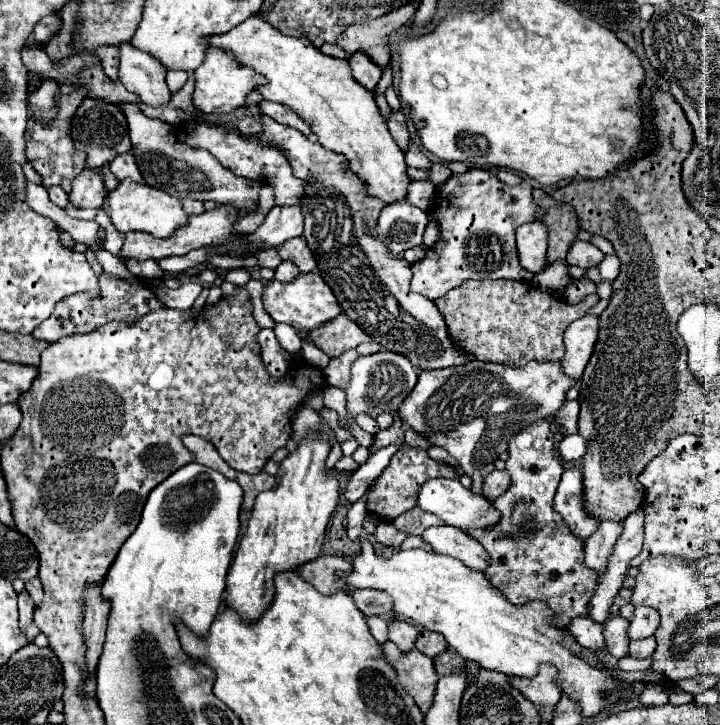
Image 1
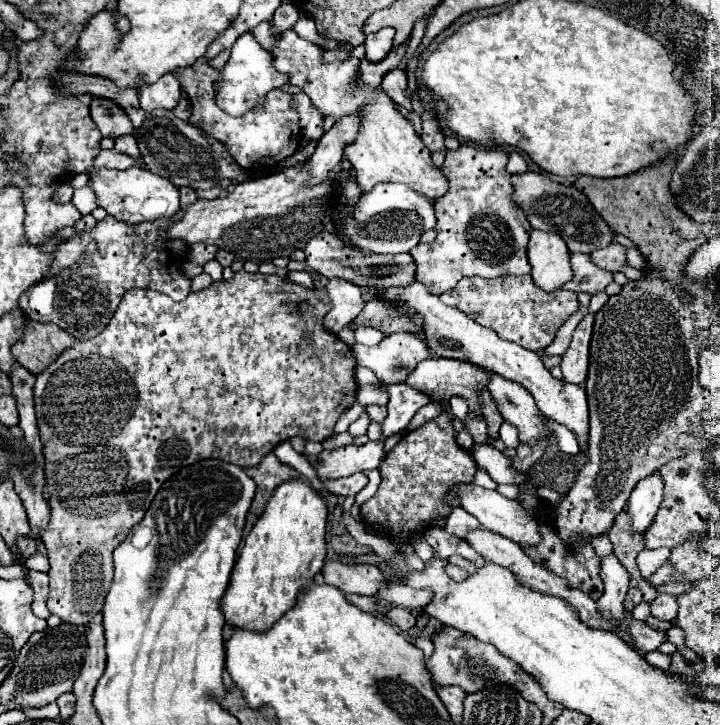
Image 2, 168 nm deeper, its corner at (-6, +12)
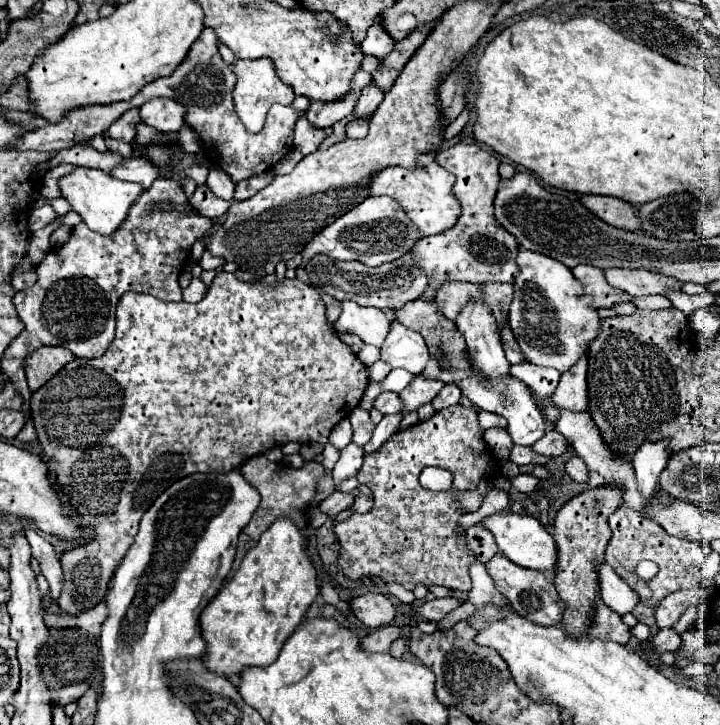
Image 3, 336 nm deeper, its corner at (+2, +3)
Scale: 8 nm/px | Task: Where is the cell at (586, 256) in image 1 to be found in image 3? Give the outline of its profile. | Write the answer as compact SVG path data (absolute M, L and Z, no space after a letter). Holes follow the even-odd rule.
M606 269L606 281L630 295L666 295L668 291L680 291L682 283L672 277L660 277L658 273Z

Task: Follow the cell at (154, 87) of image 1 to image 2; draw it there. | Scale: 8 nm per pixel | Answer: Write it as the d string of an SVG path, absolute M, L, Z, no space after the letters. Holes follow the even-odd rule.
M164 74L154 84L142 84L140 92L140 106L146 110L152 108L168 108L172 110L180 100L180 82L174 74Z

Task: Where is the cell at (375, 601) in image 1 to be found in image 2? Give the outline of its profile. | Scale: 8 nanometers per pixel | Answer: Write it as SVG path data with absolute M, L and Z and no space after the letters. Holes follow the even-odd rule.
M388 582L386 588L382 588L376 596L386 602L392 602L394 606L422 608L424 604L428 604L428 598L432 598L432 592L416 590L416 588L410 588L404 584L396 584L396 582Z

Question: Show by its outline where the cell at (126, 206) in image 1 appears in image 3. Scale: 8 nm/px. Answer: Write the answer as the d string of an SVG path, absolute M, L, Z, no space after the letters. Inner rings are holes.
M78 167L72 173L60 177L58 187L60 187L62 197L70 203L72 211L76 211L92 231L98 231L104 235L114 233L122 225L122 221L128 215L128 209L132 207L136 197L144 191L142 185L120 181L120 179L110 177L106 171L84 169L84 167Z

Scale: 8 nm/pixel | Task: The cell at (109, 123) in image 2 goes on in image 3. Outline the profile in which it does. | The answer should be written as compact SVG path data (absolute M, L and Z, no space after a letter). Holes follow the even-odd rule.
M130 109L126 111L118 121L114 121L106 133L110 133L112 139L122 139L122 141L132 141L136 137L136 125L140 123L140 115L138 109Z

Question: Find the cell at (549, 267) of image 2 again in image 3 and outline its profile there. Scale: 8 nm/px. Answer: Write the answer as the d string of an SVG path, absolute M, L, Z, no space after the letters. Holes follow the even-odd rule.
M520 249L516 263L518 277L514 279L514 297L508 319L522 355L528 363L554 367L560 373L566 373L582 359L582 355L588 355L588 347L602 327L602 317L566 265L524 249Z

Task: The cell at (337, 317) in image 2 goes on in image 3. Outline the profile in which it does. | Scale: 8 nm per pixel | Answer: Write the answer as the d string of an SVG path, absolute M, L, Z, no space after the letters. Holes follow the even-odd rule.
M342 301L342 313L334 323L334 329L354 333L364 339L364 343L382 347L390 331L390 315L376 307L362 307L352 301Z

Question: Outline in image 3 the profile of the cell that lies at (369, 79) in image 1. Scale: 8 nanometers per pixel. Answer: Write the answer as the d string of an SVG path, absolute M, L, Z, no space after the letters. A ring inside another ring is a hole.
M376 17L374 25L368 29L368 35L366 35L366 39L360 45L362 45L362 51L366 55L374 55L378 59L384 59L394 49L396 41L382 27L382 17Z

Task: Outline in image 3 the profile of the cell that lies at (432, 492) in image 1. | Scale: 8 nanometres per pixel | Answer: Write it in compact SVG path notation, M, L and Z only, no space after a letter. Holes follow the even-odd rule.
M496 513L490 515L482 521L482 525L486 529L490 529L496 537L498 549L516 565L526 567L526 569L536 569L542 573L550 573L554 575L556 563L558 563L558 555L556 555L556 541L554 537L546 531L546 527L542 527L534 517L530 515L516 515L516 513Z

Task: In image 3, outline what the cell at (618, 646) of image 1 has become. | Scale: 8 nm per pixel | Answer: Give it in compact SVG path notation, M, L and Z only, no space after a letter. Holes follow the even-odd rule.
M662 629L654 639L652 639L652 649L656 653L664 651L680 651L682 649L682 637L674 629Z

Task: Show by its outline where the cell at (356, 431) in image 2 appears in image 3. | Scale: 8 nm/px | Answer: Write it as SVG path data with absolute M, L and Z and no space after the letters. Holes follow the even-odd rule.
M354 409L352 415L350 415L350 423L352 423L352 429L354 429L352 441L356 445L366 445L372 437L372 431L374 431L374 423L370 421L370 415L362 409Z

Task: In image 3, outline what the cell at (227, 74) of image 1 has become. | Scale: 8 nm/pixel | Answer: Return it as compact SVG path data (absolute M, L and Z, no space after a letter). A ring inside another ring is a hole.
M260 57L260 59L254 59L254 61L242 61L242 59L236 59L234 61L234 69L236 69L236 75L238 75L238 81L236 81L236 89L234 89L234 105L236 105L236 113L238 117L242 119L242 123L246 125L246 129L250 133L258 133L264 123L266 123L266 115L268 115L268 109L274 105L274 103L280 103L280 105L290 105L294 101L294 93L288 85L284 85L278 75L276 75L276 69L274 69L274 63L272 59L268 57Z

